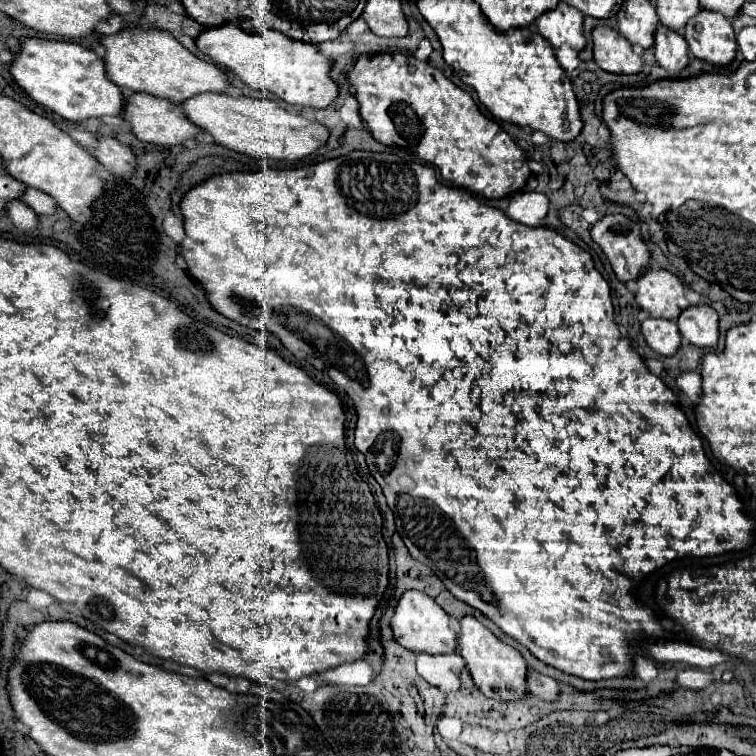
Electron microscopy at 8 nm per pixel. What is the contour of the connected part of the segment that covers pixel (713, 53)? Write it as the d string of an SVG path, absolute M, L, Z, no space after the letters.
M699 11L685 27L685 39L695 59L715 67L727 67L737 55L737 41L731 21L713 11Z

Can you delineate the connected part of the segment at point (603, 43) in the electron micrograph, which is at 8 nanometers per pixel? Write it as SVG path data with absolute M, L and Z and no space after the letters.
M597 25L593 31L593 57L603 71L617 75L635 75L643 69L643 57L633 51L627 39L607 25Z

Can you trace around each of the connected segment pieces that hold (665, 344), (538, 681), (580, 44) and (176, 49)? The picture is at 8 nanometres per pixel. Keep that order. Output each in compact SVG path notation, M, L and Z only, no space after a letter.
M651 317L641 323L641 333L647 345L663 357L673 357L681 347L681 335L675 321Z
M533 669L529 671L529 679L531 679L529 691L537 699L541 699L541 701L555 701L559 697L559 683L555 679L545 677L545 675L541 675L541 673L533 671Z
M559 3L555 11L541 15L537 19L537 29L555 49L569 45L571 49L581 51L587 45L583 35L583 13L567 3Z
M127 29L123 33L103 37L101 43L105 45L103 59L107 77L131 93L149 93L179 105L199 93L227 93L227 87L231 85L217 65L187 51L167 31Z

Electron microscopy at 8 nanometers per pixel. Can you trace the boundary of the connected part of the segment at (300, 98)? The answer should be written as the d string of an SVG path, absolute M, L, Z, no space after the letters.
M231 23L207 29L197 37L197 47L209 55L215 63L231 69L245 85L251 89L265 89L283 99L289 105L325 109L329 107L337 95L339 87L329 77L329 61L321 55L317 45L295 41L279 31L263 31L263 33L247 33Z

